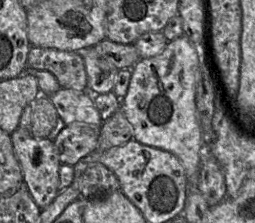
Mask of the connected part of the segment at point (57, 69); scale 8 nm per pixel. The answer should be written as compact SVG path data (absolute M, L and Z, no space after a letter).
M31 46L28 66L49 71L62 88L85 92L88 87L84 58L75 51Z

